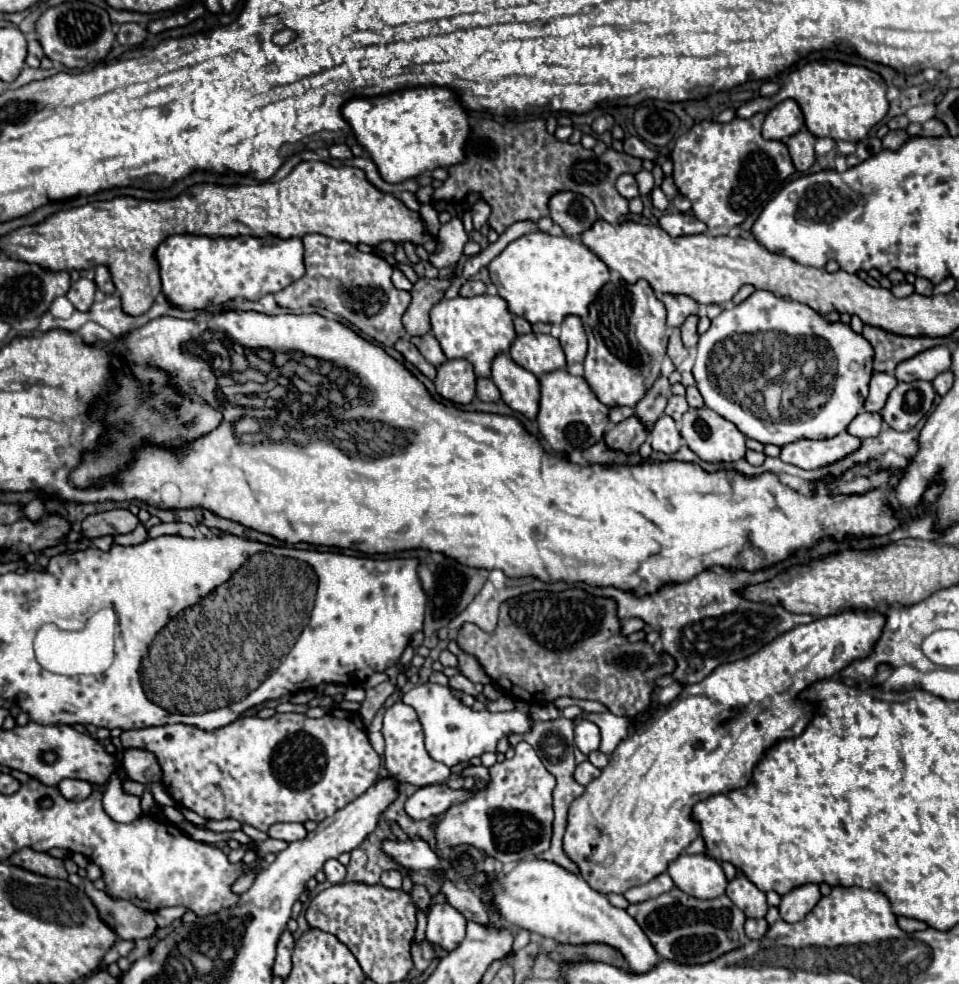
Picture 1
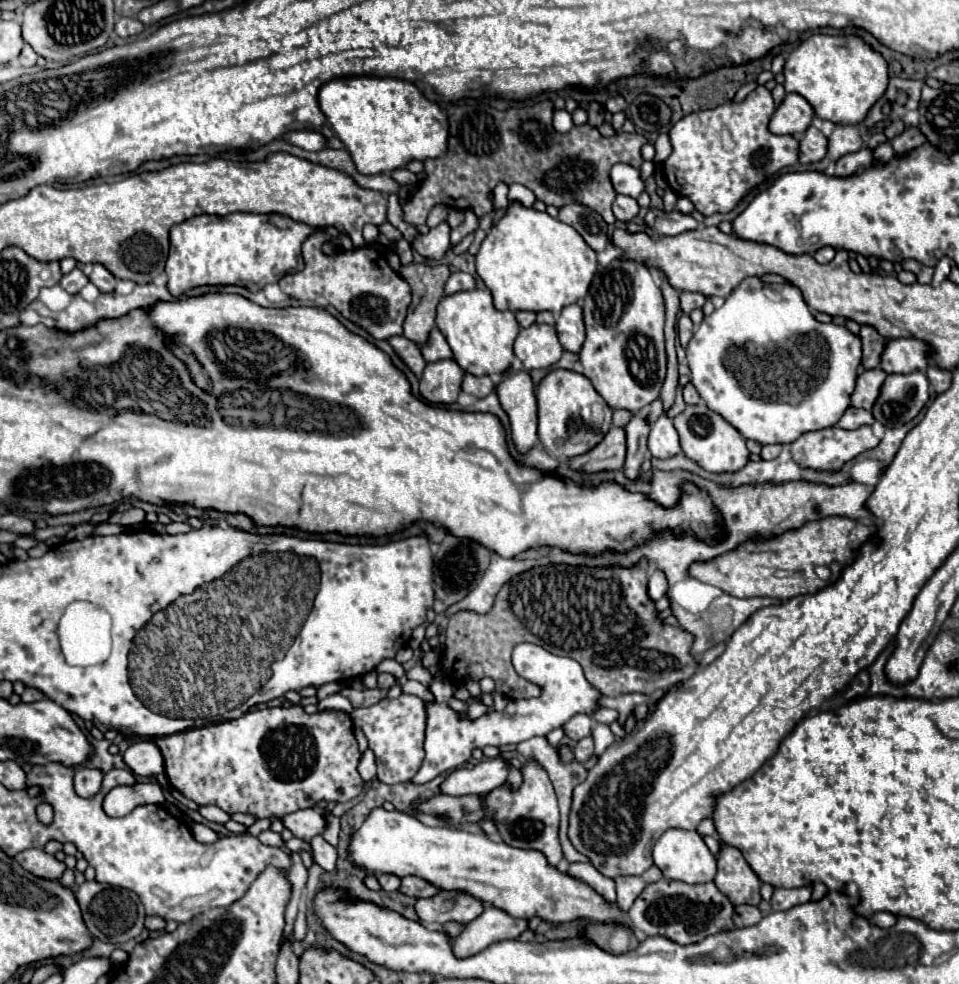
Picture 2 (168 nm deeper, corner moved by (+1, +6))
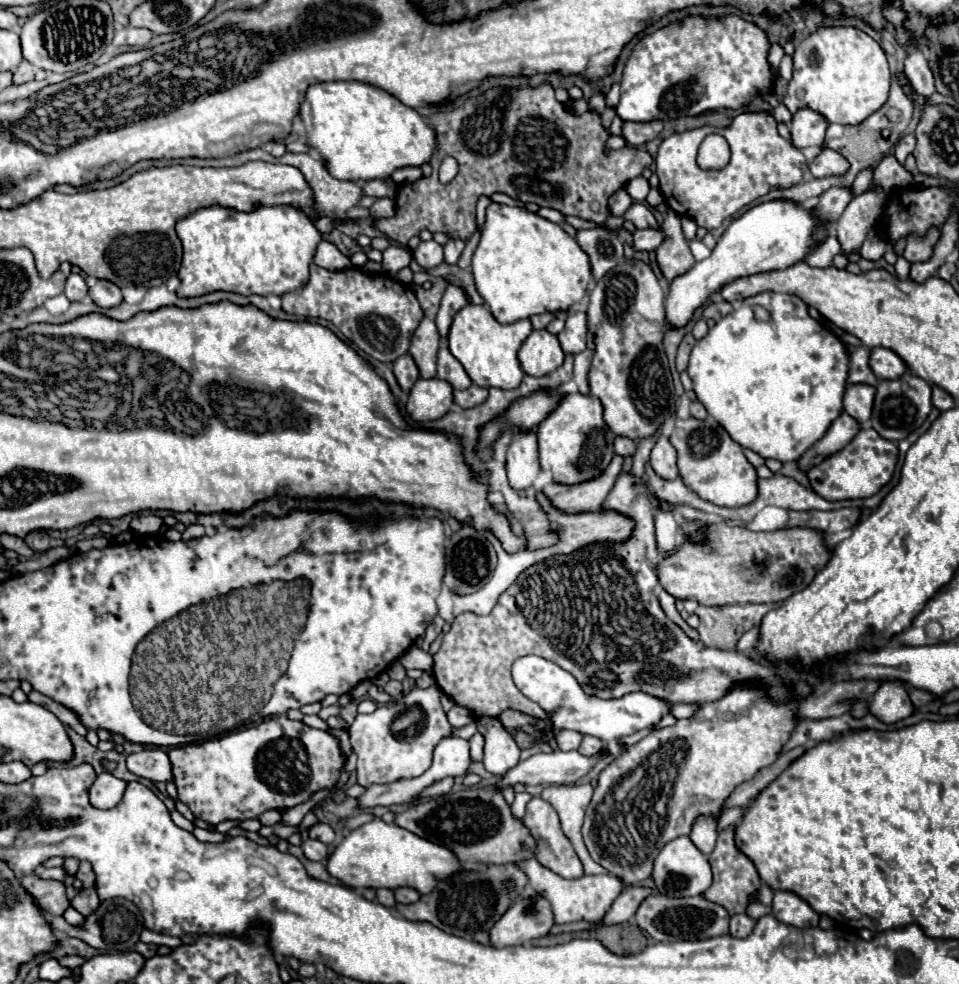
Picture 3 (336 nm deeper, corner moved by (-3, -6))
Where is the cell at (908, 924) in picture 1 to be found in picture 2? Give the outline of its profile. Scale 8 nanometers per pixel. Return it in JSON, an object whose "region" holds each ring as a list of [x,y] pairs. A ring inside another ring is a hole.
{"region":[[[879,912],[871,916],[870,922],[880,928],[888,929],[895,925],[896,916],[889,912]]]}

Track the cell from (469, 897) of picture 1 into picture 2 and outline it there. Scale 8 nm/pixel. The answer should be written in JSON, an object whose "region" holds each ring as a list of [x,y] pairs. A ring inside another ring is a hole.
{"region":[[[404,876],[400,892],[414,896],[414,898],[428,898],[428,896],[436,896],[440,888],[436,888],[434,884],[428,884],[426,880],[420,880],[418,876]]]}

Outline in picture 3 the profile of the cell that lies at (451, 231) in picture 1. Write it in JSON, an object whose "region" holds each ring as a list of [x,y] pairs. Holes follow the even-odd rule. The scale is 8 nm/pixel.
{"region":[[[434,240],[428,242],[420,242],[418,248],[412,252],[412,258],[422,266],[422,268],[434,268],[440,262],[444,262],[444,254],[442,254],[442,246]]]}

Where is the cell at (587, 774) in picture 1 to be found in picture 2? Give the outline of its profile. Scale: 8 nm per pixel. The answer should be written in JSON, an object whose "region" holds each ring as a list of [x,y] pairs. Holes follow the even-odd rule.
{"region":[[[588,736],[588,738],[582,738],[582,740],[576,744],[576,748],[574,748],[574,758],[576,758],[580,764],[584,764],[584,762],[588,762],[592,756],[594,756],[594,742],[592,742],[592,738],[590,738],[590,736]]]}

